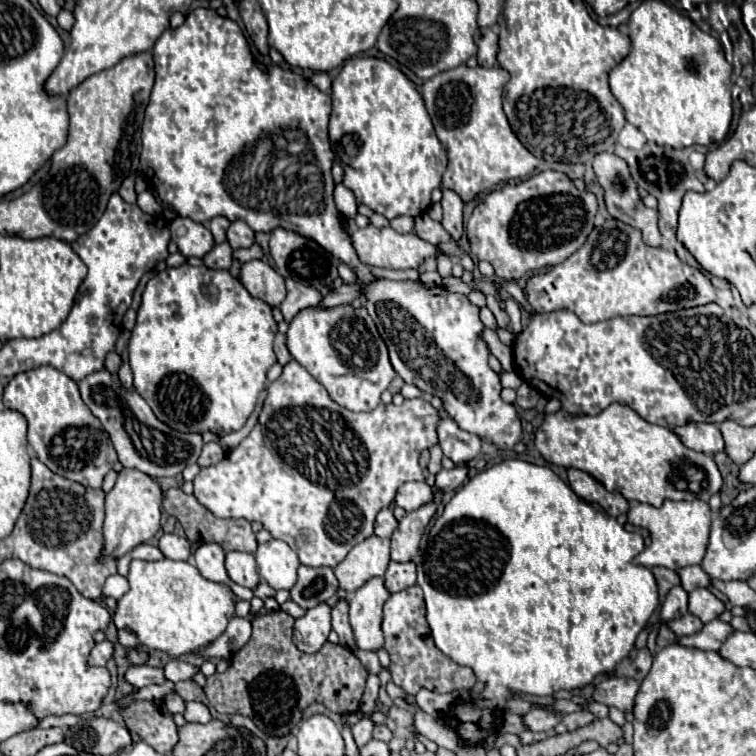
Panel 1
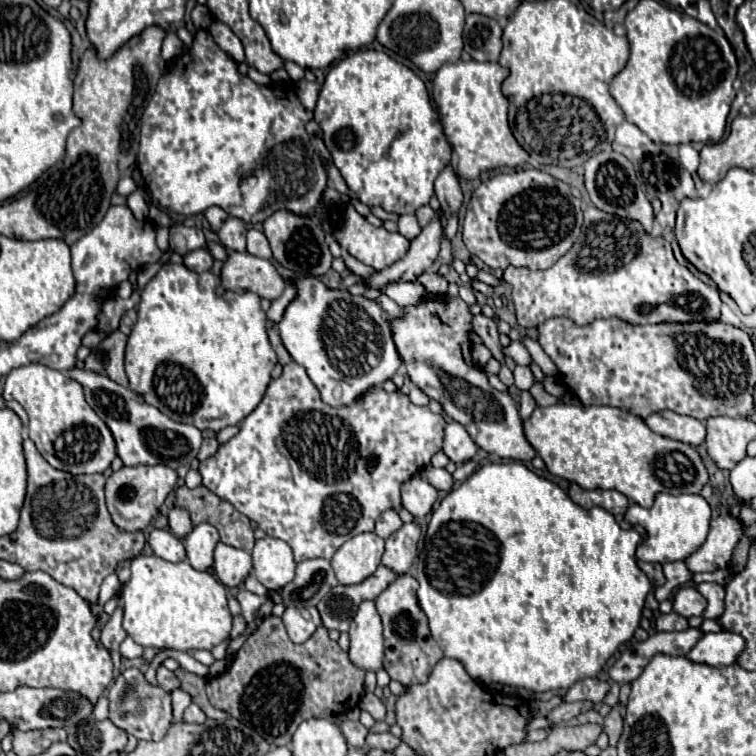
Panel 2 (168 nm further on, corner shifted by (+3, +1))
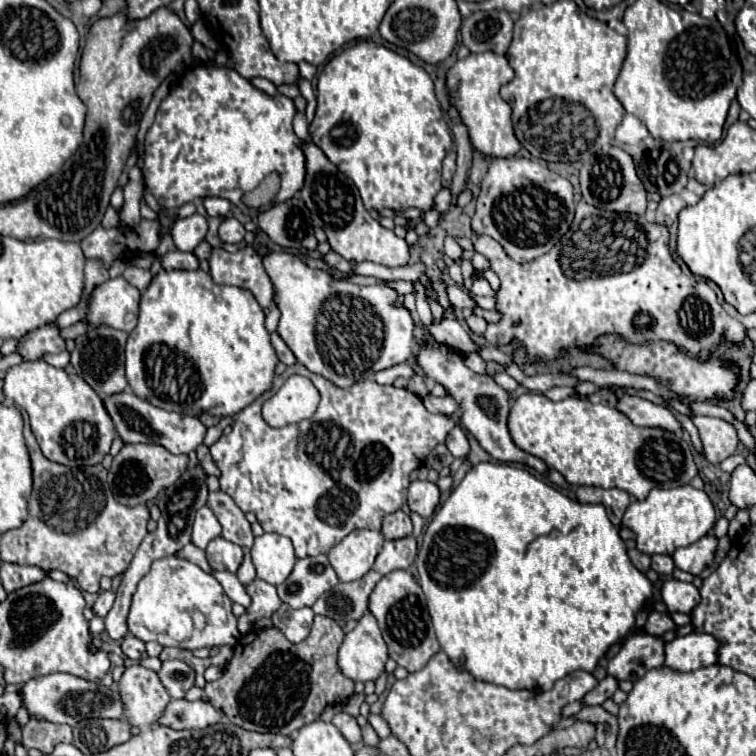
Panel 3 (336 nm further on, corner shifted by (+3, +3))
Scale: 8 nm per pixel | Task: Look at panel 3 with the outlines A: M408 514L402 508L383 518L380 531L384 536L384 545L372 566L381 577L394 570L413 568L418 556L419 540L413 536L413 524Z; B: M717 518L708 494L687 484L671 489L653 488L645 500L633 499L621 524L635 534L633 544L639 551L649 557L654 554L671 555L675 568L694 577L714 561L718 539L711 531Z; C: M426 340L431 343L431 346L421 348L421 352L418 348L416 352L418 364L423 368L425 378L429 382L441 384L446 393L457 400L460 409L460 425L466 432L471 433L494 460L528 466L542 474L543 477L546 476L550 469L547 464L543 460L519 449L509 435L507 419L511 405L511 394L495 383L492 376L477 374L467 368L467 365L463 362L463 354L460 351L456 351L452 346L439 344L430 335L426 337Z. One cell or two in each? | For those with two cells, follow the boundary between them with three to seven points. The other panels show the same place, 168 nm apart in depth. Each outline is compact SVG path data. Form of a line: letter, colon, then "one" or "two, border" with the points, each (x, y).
A: two, border (412, 535), (398, 539), (384, 541)
B: two, border (710, 532), (687, 545), (679, 547), (671, 555)
C: one

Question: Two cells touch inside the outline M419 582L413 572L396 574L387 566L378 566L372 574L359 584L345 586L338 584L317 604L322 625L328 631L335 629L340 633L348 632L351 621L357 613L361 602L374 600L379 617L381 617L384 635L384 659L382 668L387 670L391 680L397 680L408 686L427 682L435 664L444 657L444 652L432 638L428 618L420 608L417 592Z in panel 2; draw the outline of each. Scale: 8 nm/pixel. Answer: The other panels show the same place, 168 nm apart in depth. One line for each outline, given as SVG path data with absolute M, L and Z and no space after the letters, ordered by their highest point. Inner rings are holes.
M380 565L375 574L364 582L353 586L338 584L331 588L327 596L316 606L321 615L322 625L328 631L335 629L340 633L348 632L359 604L366 600L376 600L398 576L400 574L396 574L391 568Z
M408 572L398 576L374 600L383 626L384 659L382 668L387 670L391 680L397 680L405 688L427 682L435 664L444 657L443 650L432 638L428 618L420 608L418 590L419 582L416 582L413 572Z

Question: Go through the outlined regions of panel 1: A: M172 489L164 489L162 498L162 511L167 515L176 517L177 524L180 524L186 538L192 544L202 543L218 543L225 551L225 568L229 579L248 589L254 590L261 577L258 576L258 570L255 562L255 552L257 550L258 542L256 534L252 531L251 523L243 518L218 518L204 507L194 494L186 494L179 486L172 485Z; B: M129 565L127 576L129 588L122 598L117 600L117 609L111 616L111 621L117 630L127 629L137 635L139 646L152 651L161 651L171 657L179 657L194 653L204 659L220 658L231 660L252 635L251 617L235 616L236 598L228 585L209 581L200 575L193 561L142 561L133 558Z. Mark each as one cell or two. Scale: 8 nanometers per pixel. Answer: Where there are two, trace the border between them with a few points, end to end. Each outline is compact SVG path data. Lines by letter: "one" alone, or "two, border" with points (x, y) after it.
A: two, border (225, 552), (227, 550), (240, 550), (254, 554)
B: two, border (235, 616), (227, 623), (220, 636), (194, 653)

